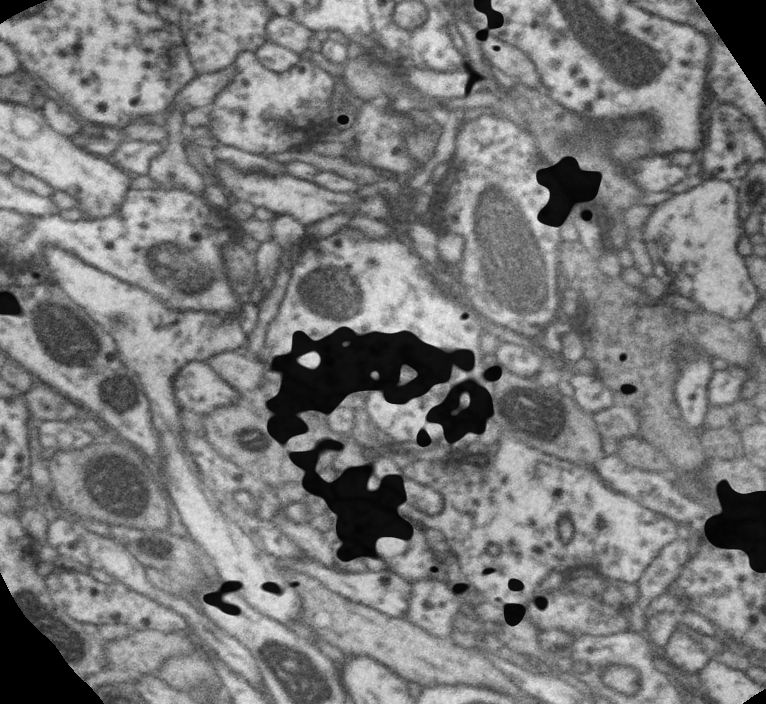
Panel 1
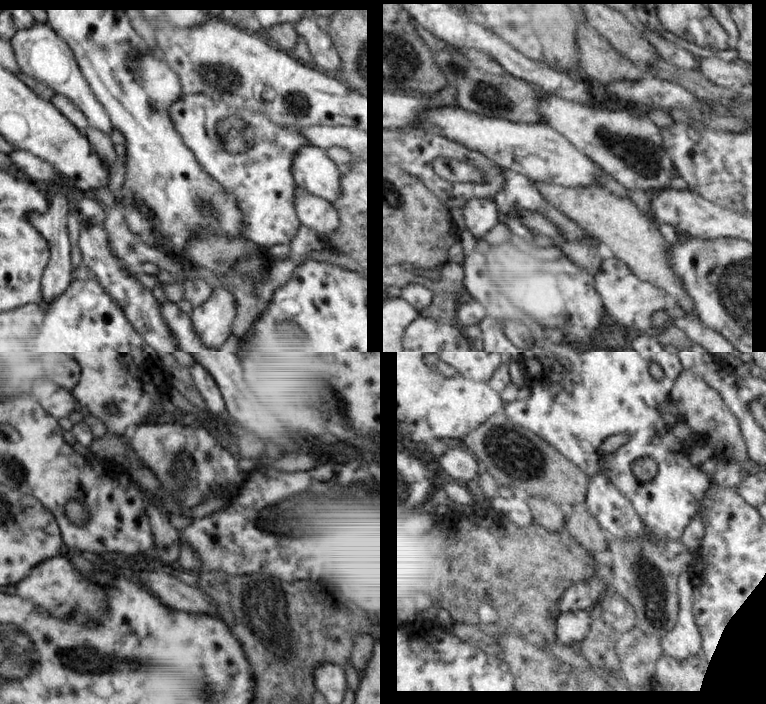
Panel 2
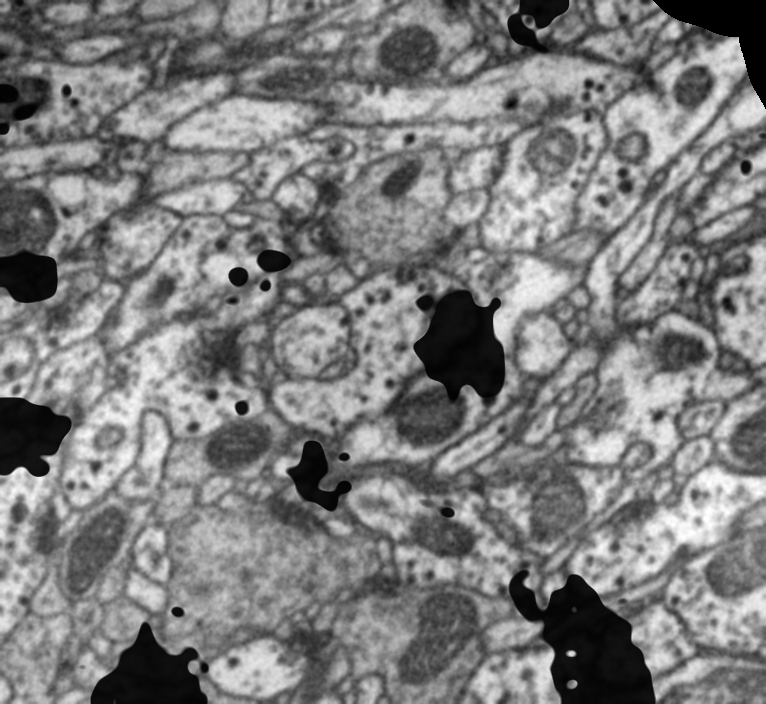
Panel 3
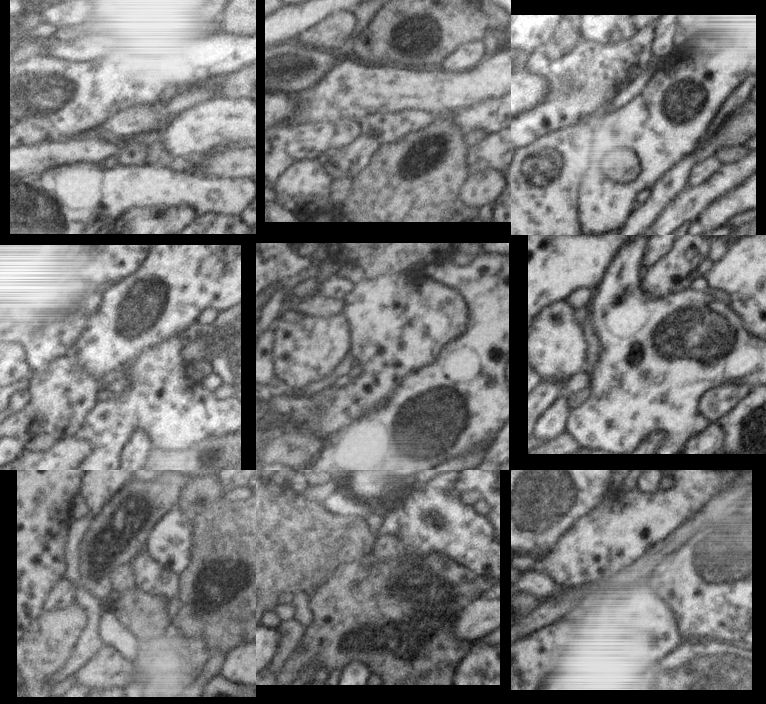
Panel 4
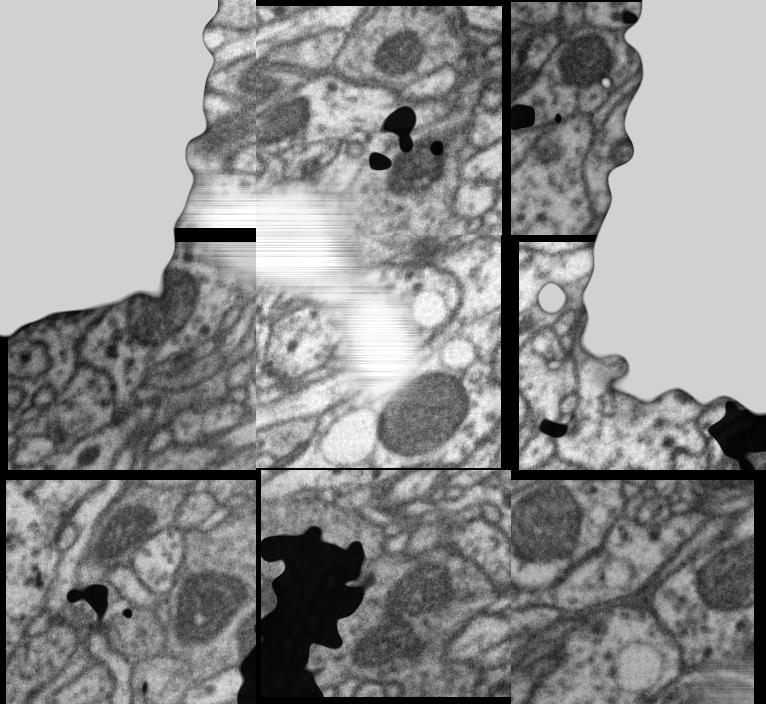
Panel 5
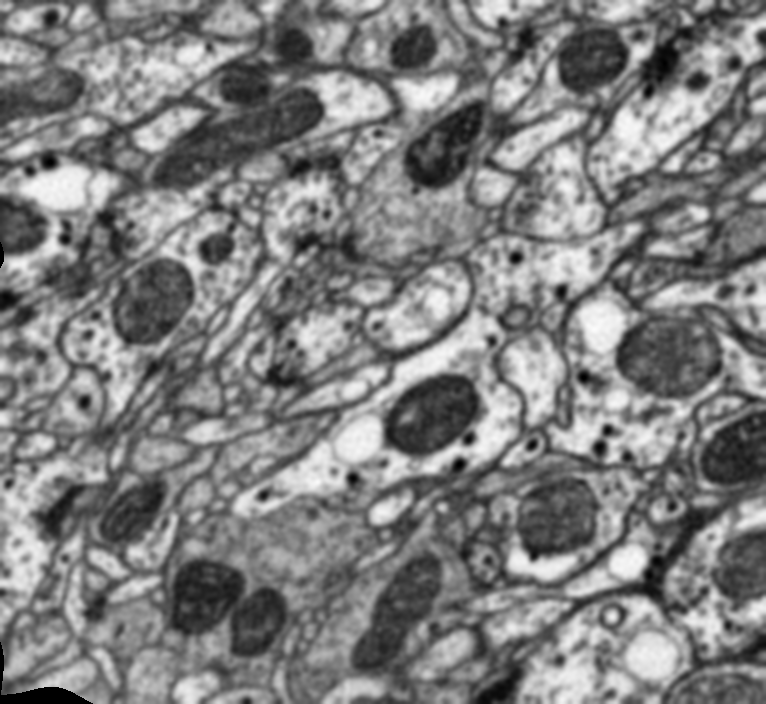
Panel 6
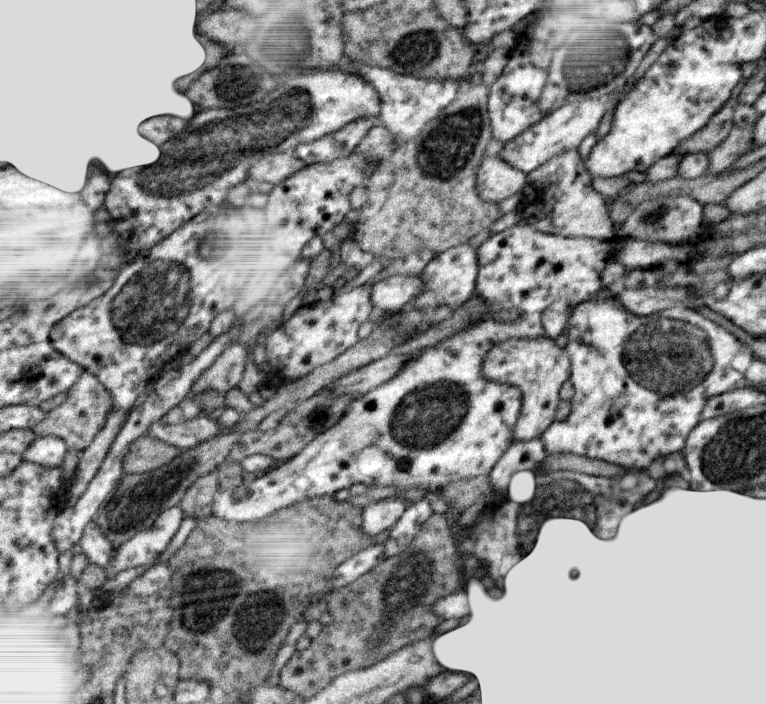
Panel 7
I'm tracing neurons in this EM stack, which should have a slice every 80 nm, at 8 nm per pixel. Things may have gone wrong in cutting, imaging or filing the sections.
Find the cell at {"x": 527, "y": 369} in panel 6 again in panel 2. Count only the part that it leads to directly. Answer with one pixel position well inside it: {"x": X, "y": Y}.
{"x": 212, "y": 322}

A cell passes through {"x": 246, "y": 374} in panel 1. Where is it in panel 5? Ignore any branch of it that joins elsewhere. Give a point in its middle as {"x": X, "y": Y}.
{"x": 474, "y": 199}

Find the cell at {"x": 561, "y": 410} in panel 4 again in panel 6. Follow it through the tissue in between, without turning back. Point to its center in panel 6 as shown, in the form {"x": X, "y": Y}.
{"x": 532, "y": 446}

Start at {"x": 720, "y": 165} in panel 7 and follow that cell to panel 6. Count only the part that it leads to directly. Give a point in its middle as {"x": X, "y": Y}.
{"x": 749, "y": 133}

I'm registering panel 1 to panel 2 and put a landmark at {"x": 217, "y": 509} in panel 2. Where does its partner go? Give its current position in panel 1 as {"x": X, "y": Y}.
{"x": 462, "y": 141}

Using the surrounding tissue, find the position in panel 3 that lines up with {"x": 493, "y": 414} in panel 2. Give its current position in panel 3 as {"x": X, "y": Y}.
{"x": 274, "y": 409}

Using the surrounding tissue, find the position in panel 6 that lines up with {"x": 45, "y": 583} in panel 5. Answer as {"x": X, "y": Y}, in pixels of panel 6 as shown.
{"x": 39, "y": 572}

